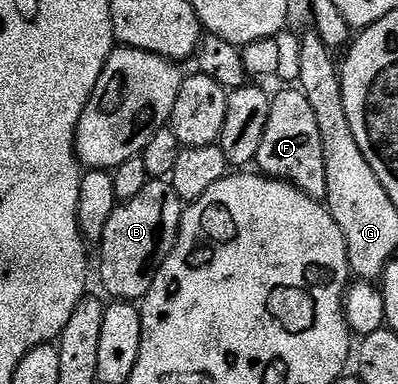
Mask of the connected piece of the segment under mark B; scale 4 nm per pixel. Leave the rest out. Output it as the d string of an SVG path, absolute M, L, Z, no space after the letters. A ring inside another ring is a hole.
M150 180L139 196L113 209L111 220L107 220L107 228L99 243L101 286L110 294L110 299L134 304L144 299L158 268L163 260L167 260L171 248L175 248L182 213L182 200L169 180Z

